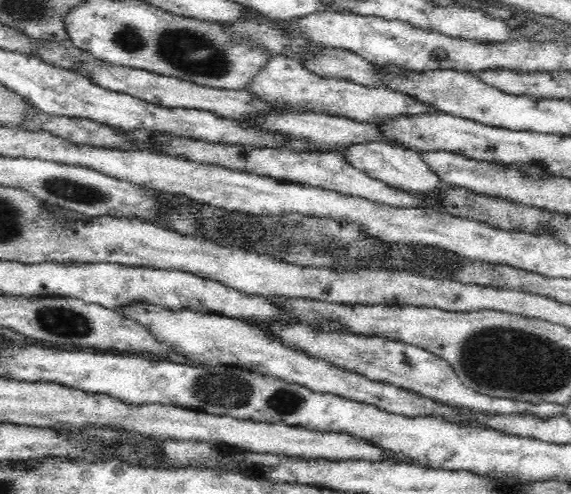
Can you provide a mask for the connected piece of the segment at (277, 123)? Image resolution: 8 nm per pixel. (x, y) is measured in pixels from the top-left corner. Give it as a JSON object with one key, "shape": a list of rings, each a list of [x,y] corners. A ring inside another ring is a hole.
{"shape":[[[301,110],[301,112],[290,111],[288,114],[270,114],[261,117],[250,117],[250,121],[260,121],[270,130],[280,130],[280,133],[288,134],[288,137],[304,136],[308,141],[315,142],[318,146],[323,146],[325,152],[328,148],[338,145],[352,145],[353,142],[362,141],[386,141],[388,144],[396,144],[385,139],[377,128],[372,128],[368,123],[355,121],[354,119],[341,116],[332,116],[326,113],[312,112],[311,110]]]}

